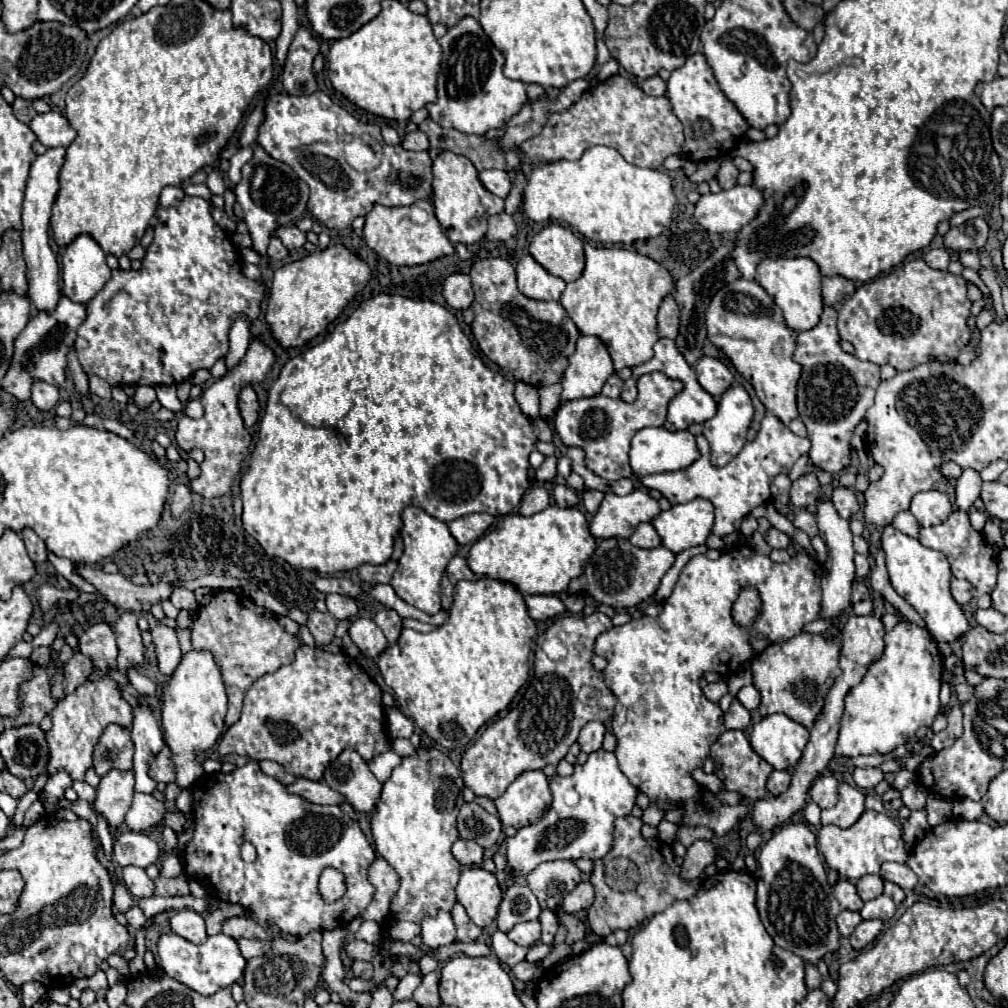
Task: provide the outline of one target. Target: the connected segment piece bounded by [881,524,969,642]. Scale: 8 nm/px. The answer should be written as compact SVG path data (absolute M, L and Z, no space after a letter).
M891 524L885 526L883 536L881 536L881 548L885 552L887 560L887 572L889 580L895 588L895 592L905 598L917 614L927 622L927 630L937 642L953 642L961 634L969 630L969 622L961 610L961 606L953 600L949 592L949 580L951 580L951 570L945 554L931 550L923 546L917 538L911 538Z

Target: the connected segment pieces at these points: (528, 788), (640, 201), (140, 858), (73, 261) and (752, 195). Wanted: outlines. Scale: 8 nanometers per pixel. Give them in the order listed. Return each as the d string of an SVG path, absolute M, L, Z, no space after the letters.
M541 770L523 772L503 796L495 800L495 808L505 826L521 828L527 822L543 816L551 804L551 792L547 776Z
M593 146L585 150L583 156L575 162L563 160L563 162L537 166L527 178L521 212L525 218L533 222L547 222L547 220L565 222L593 242L629 246L635 240L647 240L659 236L671 224L673 206L675 206L675 194L671 188L671 180L665 172L651 168L637 168L633 164L627 164L617 150L607 146Z
M123 832L117 836L113 846L113 860L119 866L139 866L147 868L155 864L161 856L159 846L141 832Z
M91 236L75 238L63 256L63 294L71 302L87 302L111 278L101 246Z
M733 186L719 194L701 196L695 204L693 218L707 232L733 234L755 218L761 204L763 196L755 186Z

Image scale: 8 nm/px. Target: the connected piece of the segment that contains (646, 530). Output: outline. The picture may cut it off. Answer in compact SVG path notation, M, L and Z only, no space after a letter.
M639 524L637 530L633 532L633 536L629 538L629 542L637 548L657 548L661 546L661 538L657 536L655 528L651 524Z

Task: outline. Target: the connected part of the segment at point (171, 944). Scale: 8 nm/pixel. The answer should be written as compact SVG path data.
M165 934L159 938L157 946L159 946L159 960L163 966L163 972L203 996L211 996L217 990L239 982L243 978L243 970L247 964L247 960L243 958L243 954L239 950L237 940L233 940L225 934L209 936L199 946L187 942L185 938L179 938L177 934Z

